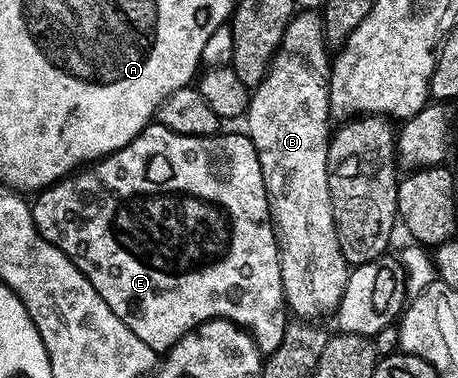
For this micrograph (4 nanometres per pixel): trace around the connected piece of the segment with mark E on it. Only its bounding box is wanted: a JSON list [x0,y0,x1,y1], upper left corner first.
[32,122,288,354]

